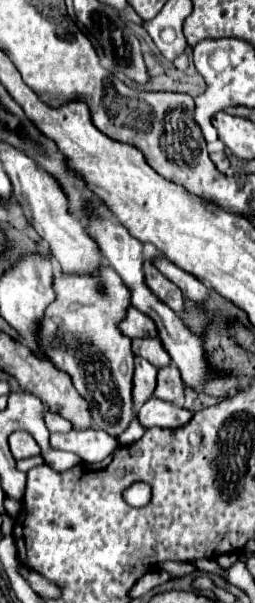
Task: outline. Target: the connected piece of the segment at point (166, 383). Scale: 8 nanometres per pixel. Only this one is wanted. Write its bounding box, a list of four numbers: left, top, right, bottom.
[154,365,184,401]

